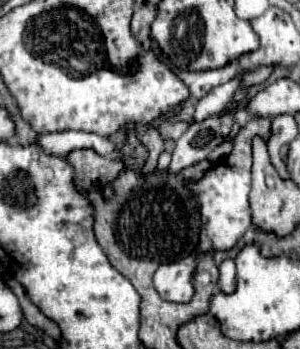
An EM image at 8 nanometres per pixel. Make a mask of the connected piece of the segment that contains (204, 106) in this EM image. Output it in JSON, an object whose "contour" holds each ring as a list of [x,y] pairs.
{"contour":[[[234,78],[222,86],[216,86],[212,92],[208,92],[198,104],[196,104],[196,112],[194,112],[194,122],[202,122],[204,118],[210,118],[212,114],[220,114],[220,110],[224,110],[224,106],[228,104],[228,100],[232,98],[232,94],[236,92],[240,84],[240,78]]]}

